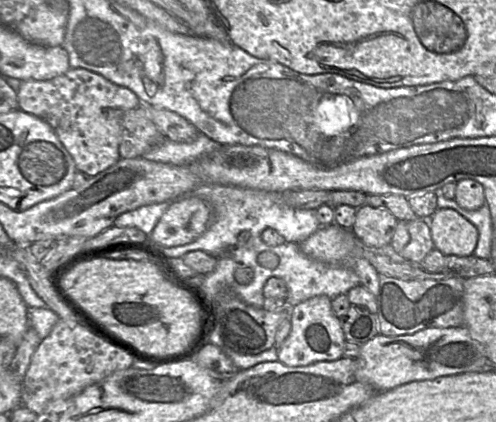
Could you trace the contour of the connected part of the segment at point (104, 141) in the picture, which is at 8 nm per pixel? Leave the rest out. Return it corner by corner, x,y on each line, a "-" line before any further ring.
70,68
46,81
21,81
17,100
18,109
44,120
53,128
73,158
76,169
90,177
118,162
122,118
128,110
141,104
128,88
83,68

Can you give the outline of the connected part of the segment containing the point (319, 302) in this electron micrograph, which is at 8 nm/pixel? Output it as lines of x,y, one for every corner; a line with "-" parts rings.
315,296
293,306
290,308
290,319
291,330
277,350
277,361
289,367
296,367
343,357
345,336
328,296

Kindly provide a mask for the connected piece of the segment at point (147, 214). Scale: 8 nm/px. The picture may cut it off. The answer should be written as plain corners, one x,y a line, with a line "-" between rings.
173,201
153,203
124,212
117,216
113,225
117,227
135,227
149,236

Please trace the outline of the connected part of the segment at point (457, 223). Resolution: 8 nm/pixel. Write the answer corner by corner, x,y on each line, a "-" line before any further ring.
437,208
428,219
435,249
445,256
471,256
478,241
478,230
451,208

